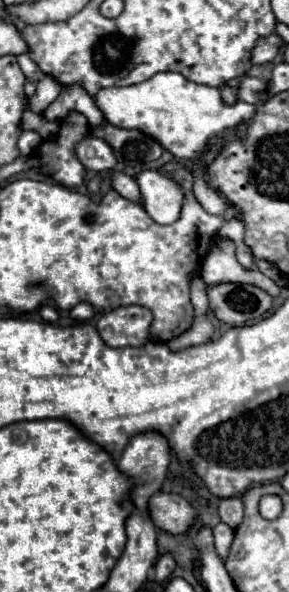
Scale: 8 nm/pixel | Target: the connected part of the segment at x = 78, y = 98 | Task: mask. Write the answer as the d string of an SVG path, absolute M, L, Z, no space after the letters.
M64 86L60 96L48 106L48 110L44 112L44 116L48 120L62 120L70 110L78 110L82 112L92 128L98 128L102 124L106 124L106 118L102 114L102 110L96 106L96 102L84 92L82 86Z

